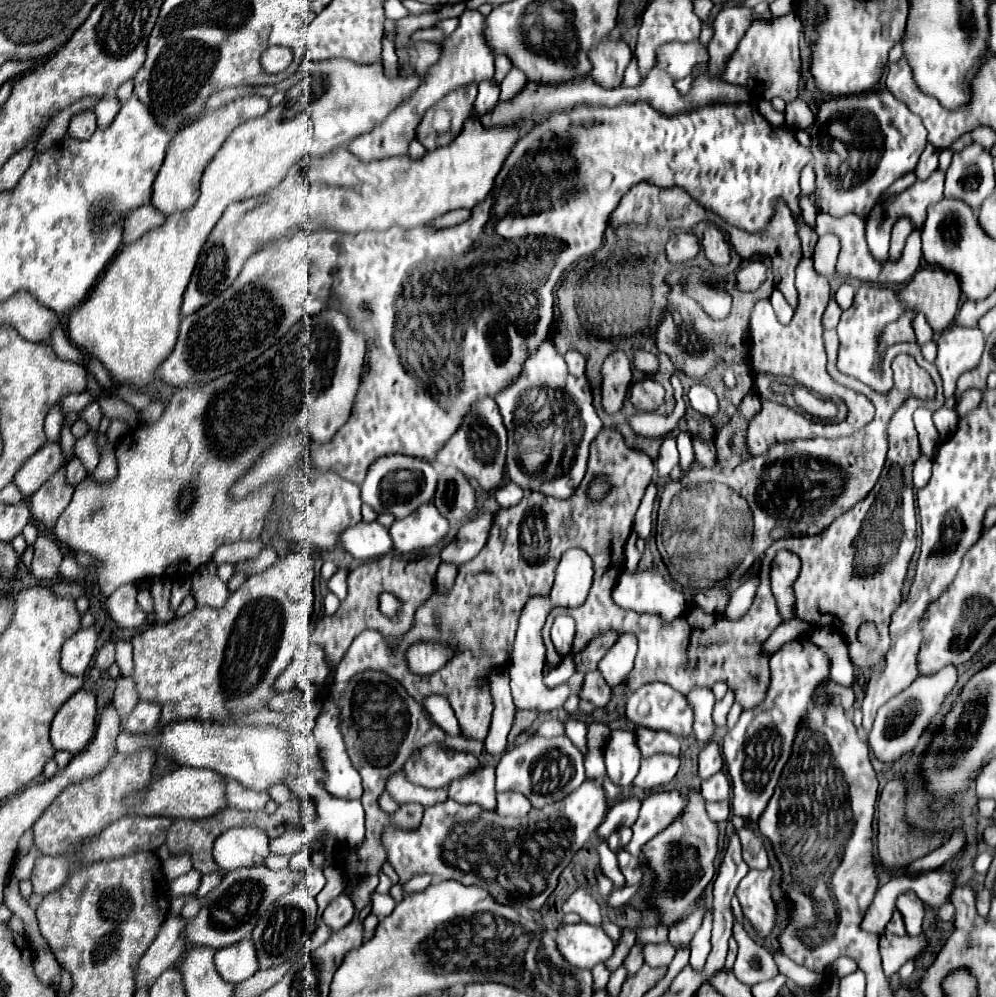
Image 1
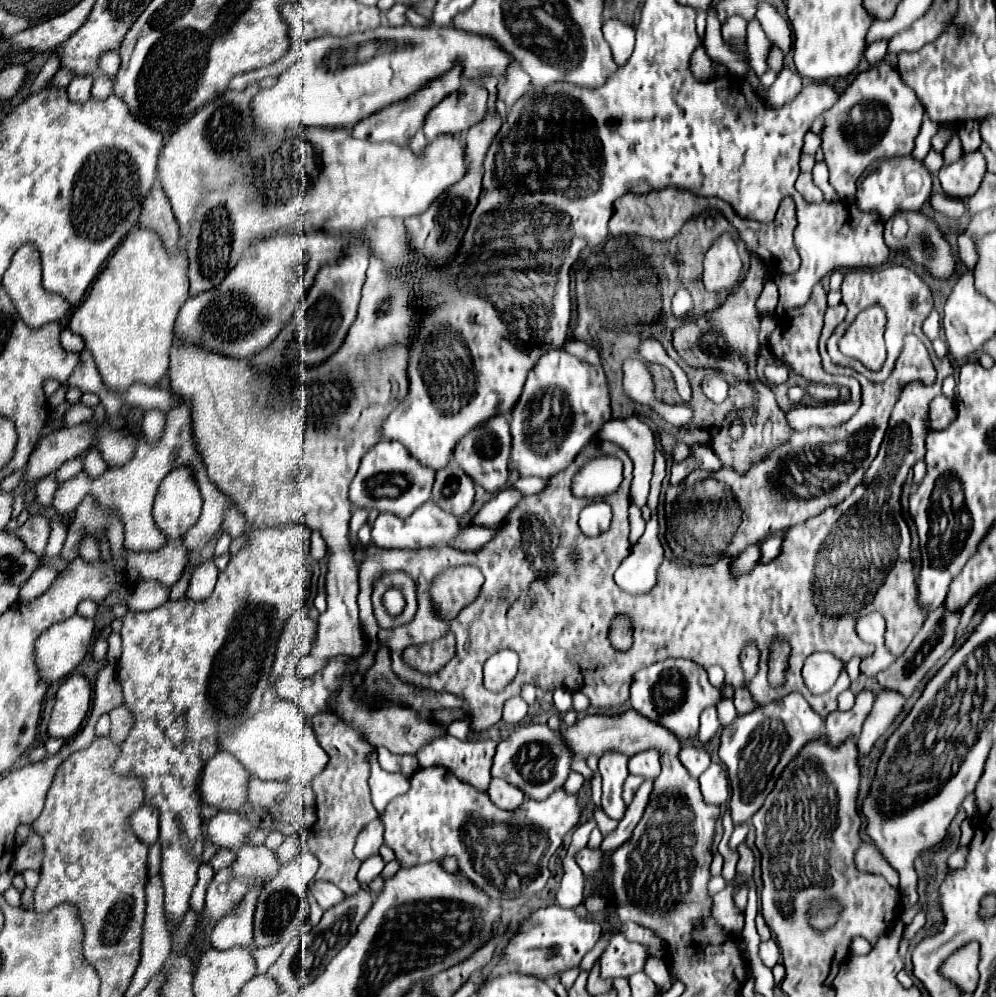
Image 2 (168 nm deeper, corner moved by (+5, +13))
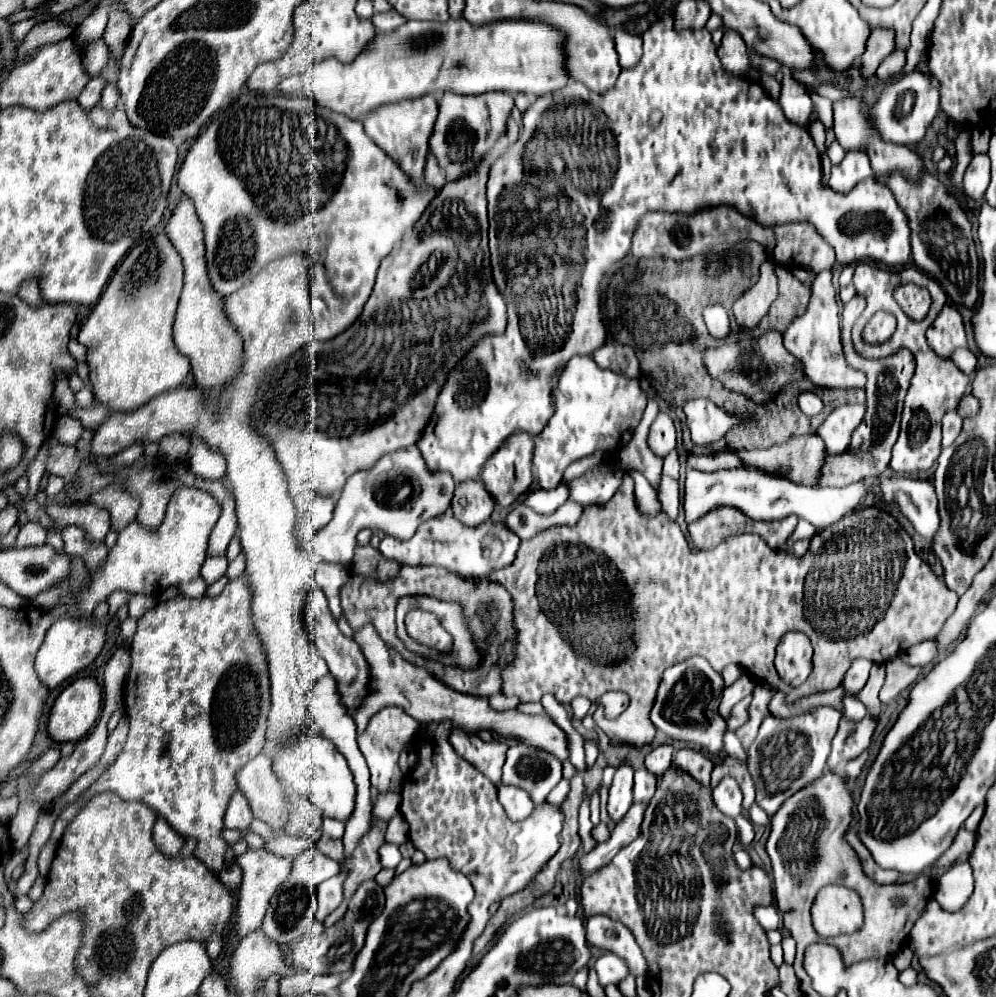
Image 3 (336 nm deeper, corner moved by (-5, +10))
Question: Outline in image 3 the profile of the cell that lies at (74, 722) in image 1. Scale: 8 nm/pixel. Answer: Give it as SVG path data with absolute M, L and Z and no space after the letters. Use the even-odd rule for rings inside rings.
M94 677L72 681L56 699L48 733L58 743L76 743L82 739L98 719L102 703L102 689Z

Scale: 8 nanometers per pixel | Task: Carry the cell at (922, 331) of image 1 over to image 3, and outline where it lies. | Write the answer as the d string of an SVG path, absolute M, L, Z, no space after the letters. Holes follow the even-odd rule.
M948 303L940 315L936 317L936 321L932 323L930 331L926 333L930 347L942 355L942 357L950 357L950 353L956 347L966 347L966 331L964 331L964 321L958 313L958 309Z

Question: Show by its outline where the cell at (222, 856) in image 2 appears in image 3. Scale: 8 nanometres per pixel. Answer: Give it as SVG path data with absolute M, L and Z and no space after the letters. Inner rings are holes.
M248 849L244 855L236 857L236 863L242 867L244 879L242 885L238 889L238 899L236 899L236 935L238 939L244 939L246 935L254 933L260 925L262 919L266 915L270 897L274 895L274 891L278 889L278 885L290 875L292 869L292 859L290 857L276 857L270 851L256 851L256 849Z

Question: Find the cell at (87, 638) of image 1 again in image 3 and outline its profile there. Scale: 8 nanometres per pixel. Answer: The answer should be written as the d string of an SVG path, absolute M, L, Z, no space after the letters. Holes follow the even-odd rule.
M58 619L44 637L44 643L36 655L36 673L42 683L50 689L62 685L66 679L76 675L78 671L86 669L94 663L100 655L106 639L106 625L94 625L92 621L78 621L78 619Z

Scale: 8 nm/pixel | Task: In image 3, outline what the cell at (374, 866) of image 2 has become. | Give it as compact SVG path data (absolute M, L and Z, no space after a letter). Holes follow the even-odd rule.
M392 843L382 845L380 851L378 851L378 855L380 855L380 865L382 865L382 869L394 869L394 867L398 867L398 863L402 861L402 855L400 855L400 851L398 851L398 845L392 845Z

